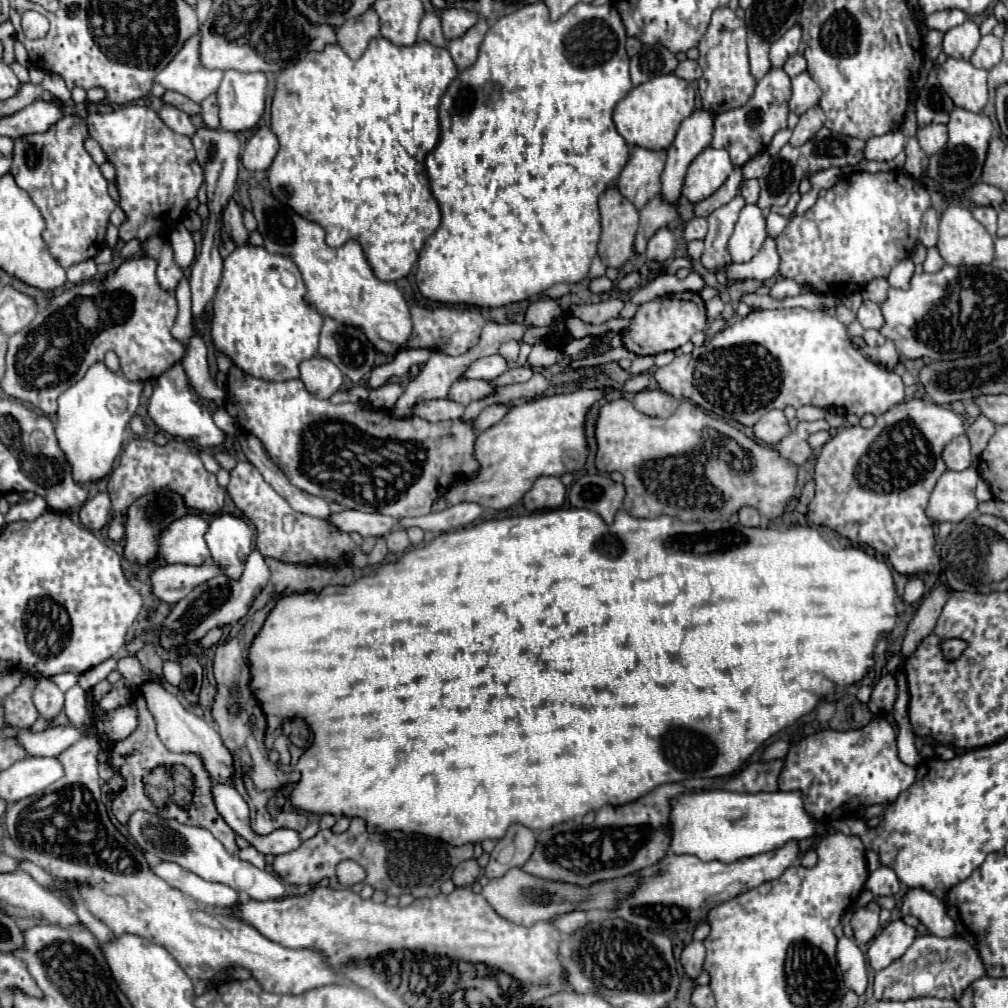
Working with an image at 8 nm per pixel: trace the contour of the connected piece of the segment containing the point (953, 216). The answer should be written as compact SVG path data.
M949 206L939 224L937 248L947 264L991 264L993 238L965 206Z

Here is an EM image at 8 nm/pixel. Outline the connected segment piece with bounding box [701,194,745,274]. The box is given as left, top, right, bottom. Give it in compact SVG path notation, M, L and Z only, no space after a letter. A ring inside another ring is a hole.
M737 194L729 204L717 208L707 216L709 232L705 236L705 250L701 254L701 266L709 272L717 272L719 268L727 268L731 264L731 256L727 254L727 242L733 234L735 222L739 218L745 200Z

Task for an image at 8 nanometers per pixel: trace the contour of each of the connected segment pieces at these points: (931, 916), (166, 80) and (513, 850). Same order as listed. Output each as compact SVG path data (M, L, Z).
M909 888L901 914L915 916L935 936L955 936L955 922L947 916L945 904L923 888Z
M197 34L197 36L193 36L185 42L181 52L157 74L155 82L159 82L165 90L179 92L179 94L191 98L195 104L201 104L207 96L217 92L221 78L223 78L221 70L207 70L207 68L201 66L201 62L199 62L199 34Z
M513 824L505 838L501 838L489 858L485 868L487 878L499 878L511 868L521 868L527 858L531 858L531 850L535 850L535 834L533 830Z

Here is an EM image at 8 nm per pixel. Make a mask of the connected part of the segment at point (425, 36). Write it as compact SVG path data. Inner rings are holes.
M425 14L419 26L419 38L425 42L431 42L433 46L445 46L441 20L437 14Z

